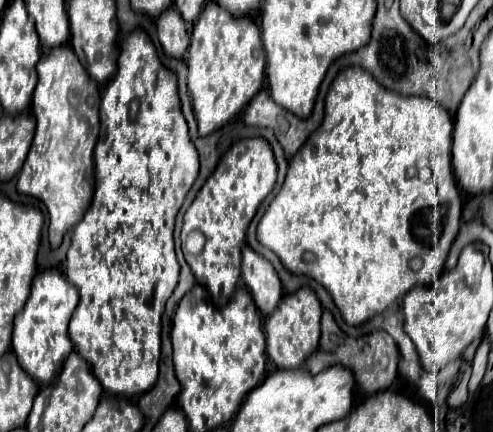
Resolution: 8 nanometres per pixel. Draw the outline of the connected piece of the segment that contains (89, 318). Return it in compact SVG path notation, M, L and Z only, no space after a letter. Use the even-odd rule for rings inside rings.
M136 30L136 32L128 34L120 42L120 56L118 56L116 62L118 62L118 70L116 70L114 78L102 88L100 138L98 138L98 144L96 144L96 150L94 150L94 158L96 158L96 190L94 190L94 196L92 196L92 202L90 202L88 210L84 212L82 220L76 224L76 228L72 232L72 244L70 244L66 254L66 278L78 290L78 296L80 296L78 306L76 306L76 310L72 314L72 320L70 320L68 334L70 334L70 340L72 340L74 348L92 366L94 376L100 380L100 384L104 384L104 390L108 390L108 392L112 392L116 396L136 396L136 394L148 392L156 384L156 378L158 378L160 318L162 318L164 306L166 306L168 298L172 296L172 292L174 292L174 288L178 284L178 276L180 276L180 264L176 260L174 238L172 238L174 220L176 220L176 214L178 214L188 190L192 188L194 180L198 178L200 164L198 164L198 152L196 152L196 148L194 148L194 144L190 142L190 136L188 136L188 124L186 124L186 120L182 116L182 110L180 110L176 74L172 74L170 70L166 70L160 64L158 56L156 56L156 48L154 48L152 40L148 38L148 34L142 32L142 30ZM134 100L140 104L140 110L138 110L138 118L130 120L128 118L128 108L130 108L130 102L134 102Z

